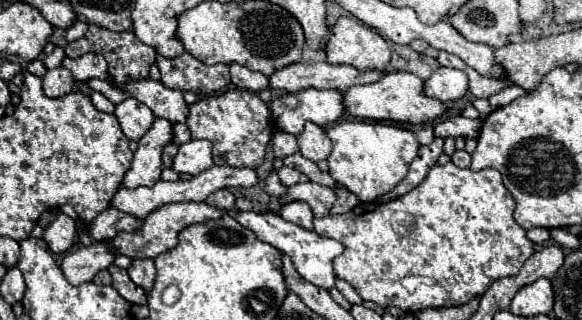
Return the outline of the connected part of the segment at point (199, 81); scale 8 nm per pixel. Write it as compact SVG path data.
M184 53L176 59L164 59L158 55L156 65L162 73L162 83L168 89L210 95L230 83L228 65L206 65L190 53Z

